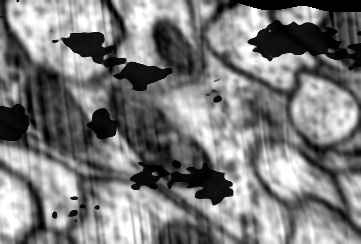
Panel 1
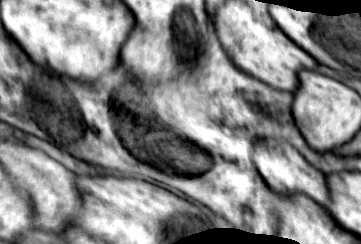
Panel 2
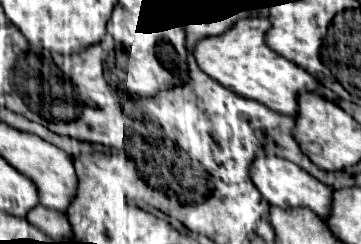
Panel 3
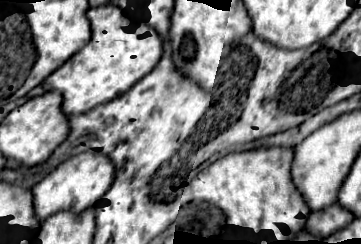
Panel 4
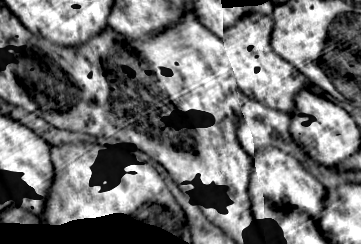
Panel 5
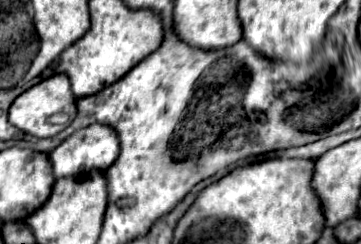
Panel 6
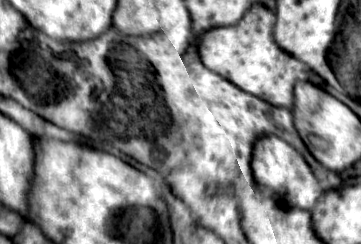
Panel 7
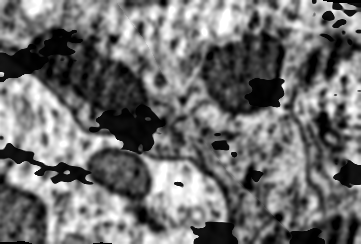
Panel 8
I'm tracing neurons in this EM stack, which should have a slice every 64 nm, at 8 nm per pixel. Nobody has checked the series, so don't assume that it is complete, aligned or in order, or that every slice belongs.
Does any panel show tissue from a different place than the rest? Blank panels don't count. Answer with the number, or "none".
8

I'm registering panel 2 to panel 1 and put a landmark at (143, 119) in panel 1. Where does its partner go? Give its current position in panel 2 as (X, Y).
(136, 119)

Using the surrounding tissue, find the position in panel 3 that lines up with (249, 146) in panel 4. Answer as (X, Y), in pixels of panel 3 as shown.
(107, 148)

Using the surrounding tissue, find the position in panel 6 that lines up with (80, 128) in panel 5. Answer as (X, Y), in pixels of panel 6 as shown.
(277, 147)

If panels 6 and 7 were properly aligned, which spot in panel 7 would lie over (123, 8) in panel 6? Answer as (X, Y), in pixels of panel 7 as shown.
(242, 26)

